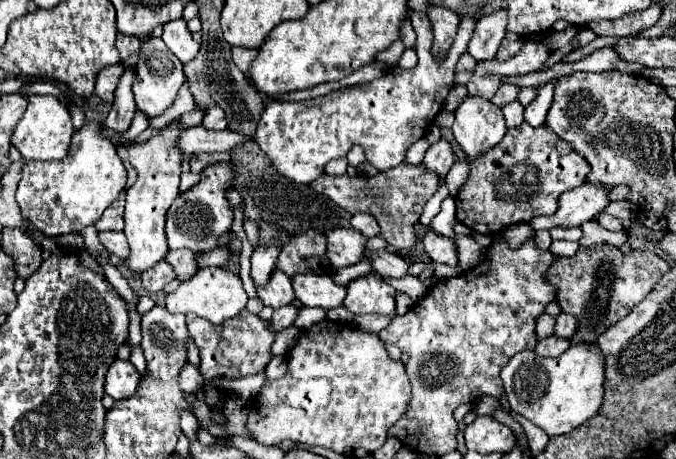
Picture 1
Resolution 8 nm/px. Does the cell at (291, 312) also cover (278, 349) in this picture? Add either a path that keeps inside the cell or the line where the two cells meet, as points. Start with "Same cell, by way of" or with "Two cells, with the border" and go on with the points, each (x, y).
Two cells, with the border (275, 334), (280, 333), (281, 331), (283, 331), (283, 329), (286, 329), (287, 327), (290, 327), (293, 324)

